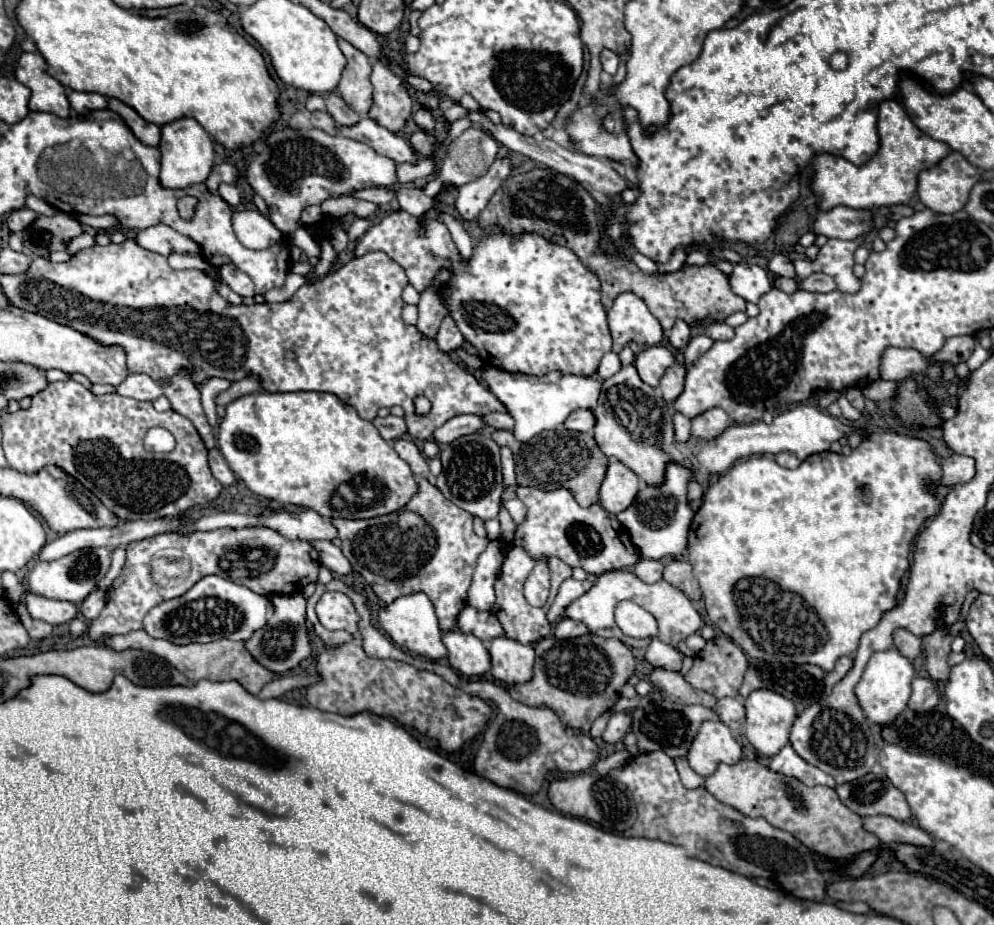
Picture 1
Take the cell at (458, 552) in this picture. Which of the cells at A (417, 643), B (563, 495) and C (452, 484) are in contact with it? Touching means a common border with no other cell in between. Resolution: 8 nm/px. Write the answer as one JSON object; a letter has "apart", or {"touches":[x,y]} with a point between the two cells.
{"A":{"touches":[428,599]},"B":"apart","C":{"touches":[452,501]}}

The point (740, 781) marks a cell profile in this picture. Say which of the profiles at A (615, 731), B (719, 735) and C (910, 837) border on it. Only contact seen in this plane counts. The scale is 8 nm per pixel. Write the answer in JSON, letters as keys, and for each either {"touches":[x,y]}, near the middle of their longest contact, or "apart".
{"A":"apart","B":{"touches":[724,763]},"C":{"touches":[869,831]}}

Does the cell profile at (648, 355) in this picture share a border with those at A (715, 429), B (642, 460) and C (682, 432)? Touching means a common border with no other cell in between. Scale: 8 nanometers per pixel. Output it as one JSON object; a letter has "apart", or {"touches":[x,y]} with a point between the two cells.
{"A":"apart","B":{"touches":[643,379]},"C":"apart"}

